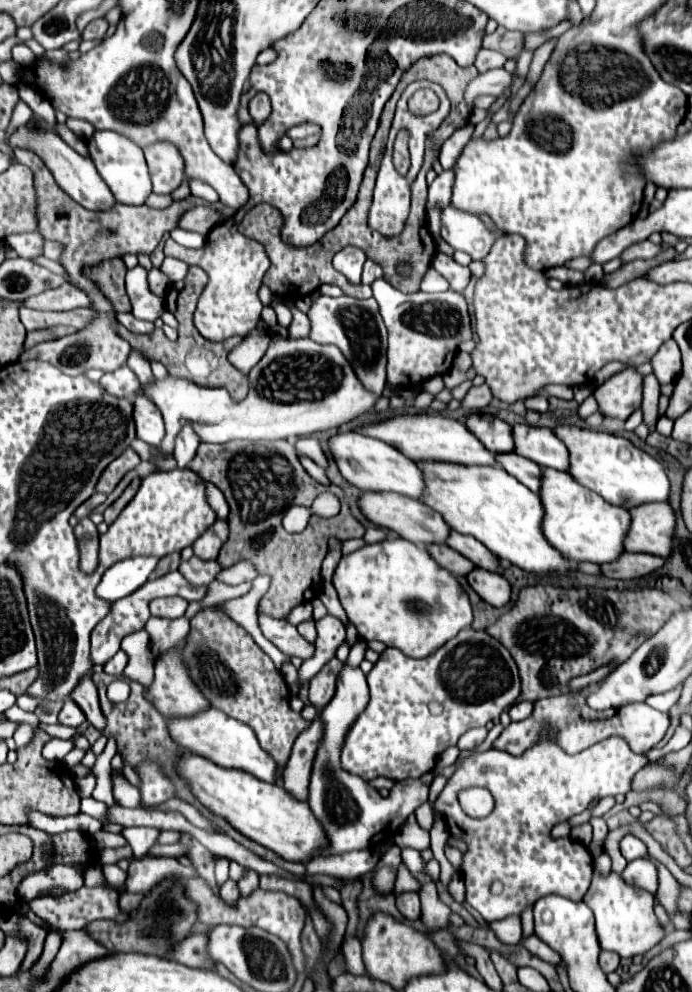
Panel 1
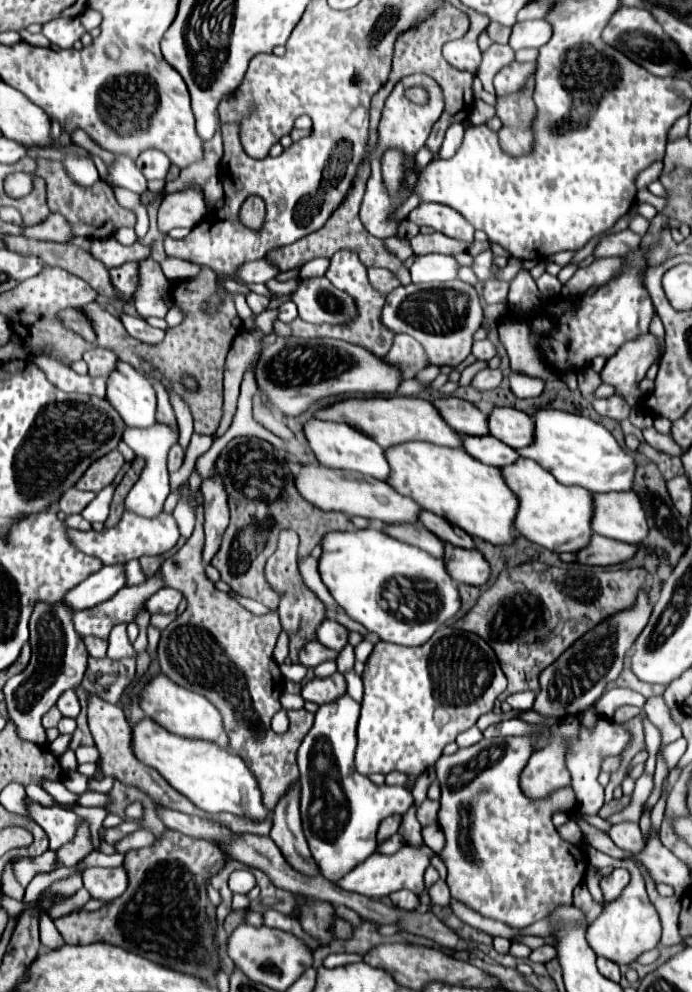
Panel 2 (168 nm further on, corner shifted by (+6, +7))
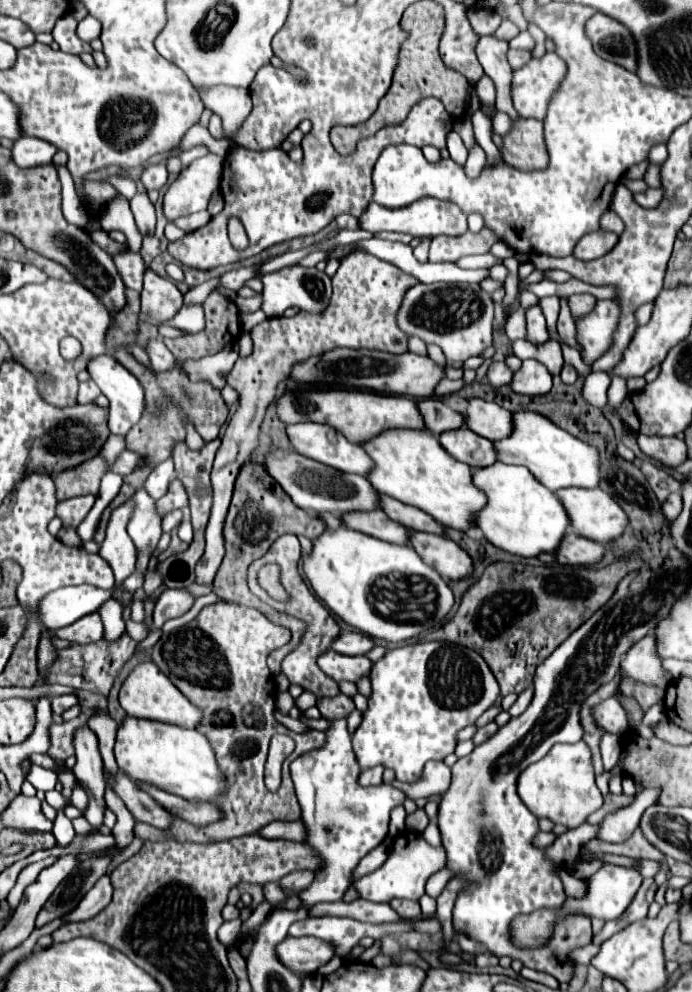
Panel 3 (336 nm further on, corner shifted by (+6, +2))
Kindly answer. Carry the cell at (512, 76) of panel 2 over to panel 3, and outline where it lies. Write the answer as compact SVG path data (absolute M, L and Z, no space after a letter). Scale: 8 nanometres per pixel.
M547 52L545 56L515 70L511 98L517 112L525 118L543 122L547 116L547 104L559 90L559 82L563 82L565 74L567 64L563 64L555 52Z

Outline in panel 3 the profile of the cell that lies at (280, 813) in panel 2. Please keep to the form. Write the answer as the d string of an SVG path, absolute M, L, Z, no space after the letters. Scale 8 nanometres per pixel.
M293 872L293 874L287 874L283 880L281 880L281 888L285 892L299 892L299 890L305 890L307 884L311 884L313 880L313 872Z

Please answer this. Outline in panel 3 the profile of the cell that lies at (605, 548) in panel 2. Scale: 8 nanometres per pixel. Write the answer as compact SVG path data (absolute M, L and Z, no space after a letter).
M567 532L567 536L563 536L563 544L559 544L559 552L555 552L555 560L561 564L595 564L601 556L601 544L577 536L575 532Z

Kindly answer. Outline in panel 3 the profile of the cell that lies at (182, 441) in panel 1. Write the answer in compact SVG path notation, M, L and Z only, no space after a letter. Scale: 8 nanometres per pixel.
M165 460L165 462L161 462L161 464L157 464L153 470L151 470L151 474L147 476L147 480L145 480L145 490L147 490L147 494L151 496L151 498L161 498L161 496L165 496L165 492L167 492L167 488L169 488L169 482L175 478L175 470L173 470L173 460Z

